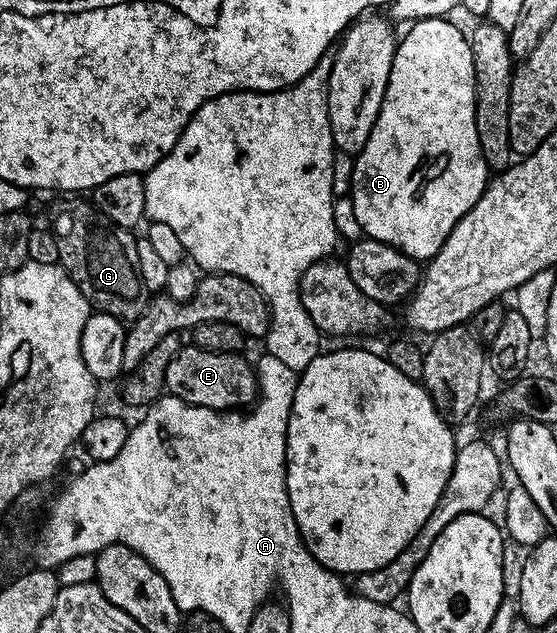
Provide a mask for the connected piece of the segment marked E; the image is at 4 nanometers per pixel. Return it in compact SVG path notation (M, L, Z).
M193 346L179 347L176 358L172 358L172 362L168 362L166 392L192 406L214 408L217 412L238 410L243 406L253 405L258 395L258 378L255 365L251 361L249 364L244 357L245 355L242 354L212 354L208 350L200 350Z

